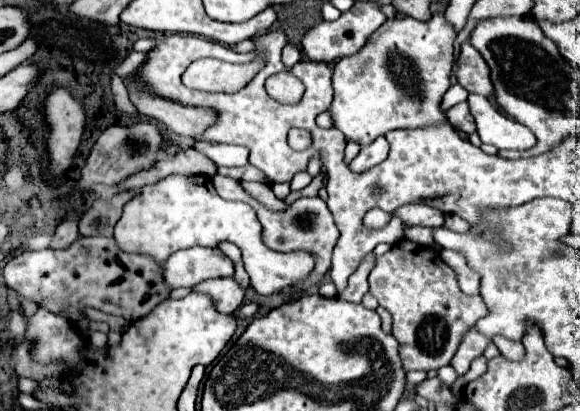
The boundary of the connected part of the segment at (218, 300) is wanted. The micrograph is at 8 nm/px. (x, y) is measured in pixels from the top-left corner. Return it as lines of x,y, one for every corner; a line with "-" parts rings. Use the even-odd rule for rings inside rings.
214,278
200,282
192,288
192,292
200,292
212,298
214,306
222,314
232,314
242,306
244,290
238,286
234,278

